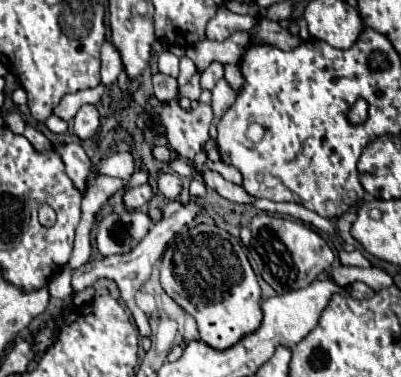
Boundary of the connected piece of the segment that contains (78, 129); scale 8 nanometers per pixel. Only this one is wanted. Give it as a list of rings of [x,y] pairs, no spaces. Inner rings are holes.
[[[82,106],[76,116],[74,116],[74,134],[80,138],[80,140],[86,140],[86,138],[92,138],[96,132],[98,132],[98,126],[100,126],[100,116],[98,116],[98,110],[94,106]]]

